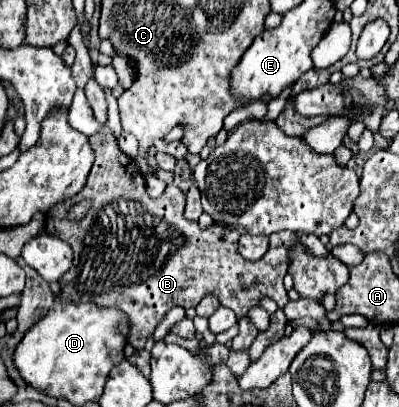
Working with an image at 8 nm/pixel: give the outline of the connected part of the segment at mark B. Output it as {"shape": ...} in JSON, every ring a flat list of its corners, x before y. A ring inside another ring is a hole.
{"shape":[[90,78,88,84,84,86,84,94,94,112,94,118,102,124,102,128,96,134,88,136,96,160,94,160,94,166,90,170,88,182,82,188,82,192,78,196,74,196,72,200,66,200,66,202,54,206,48,214,50,220,54,222,56,236,62,238,64,242,68,242,74,250,72,266,60,278,60,300,62,302,94,302,96,306,102,306,102,308,116,306,118,310,122,310,128,316,126,342,132,344,136,350,144,348,146,338,152,336,154,328,166,316,166,312,170,308,174,308,174,306,196,308,198,302,206,294,216,296,220,306,234,310,238,320,248,316,248,310,258,306,264,296,272,298,278,304,278,308,284,308,288,302,288,294,286,294,282,278,286,276,288,266,290,266,290,254,288,254,290,246,300,242,301,234,301,244,306,250,315,256,325,257,328,255,328,250,320,242,319,237,312,233,282,230,282,232,276,232,270,236,270,250,266,252,266,256,262,260,258,260,258,262,244,260,238,254,238,232,236,230,228,230,226,226,216,226,216,224,206,230,200,230,198,222,190,222,184,218,184,192,180,188,170,184,160,198,154,200,148,196,144,174,134,166,136,162,120,150,116,138,110,134,110,128,106,126,104,90,94,82,94,78],[84,198,90,200,90,210,86,212,86,216,80,222,72,222,68,218,70,206,76,202,82,202]]}

